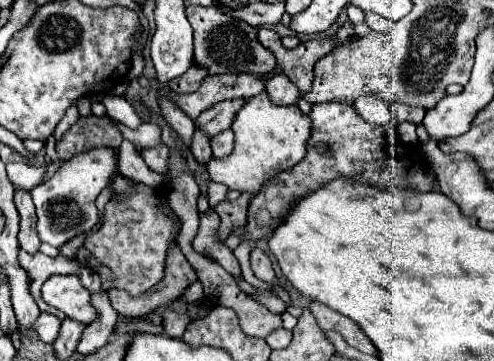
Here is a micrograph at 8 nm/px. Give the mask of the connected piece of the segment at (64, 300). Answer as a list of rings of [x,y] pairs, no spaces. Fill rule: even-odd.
[[[51,275],[41,289],[41,297],[47,305],[65,313],[65,317],[81,323],[91,323],[97,313],[89,303],[89,291],[81,285],[77,275]]]

